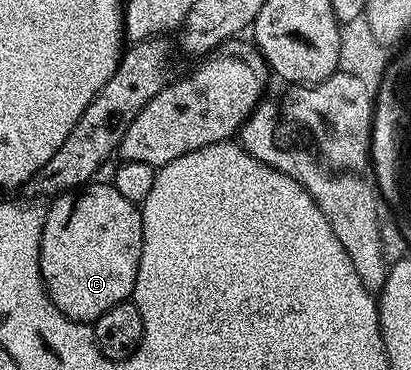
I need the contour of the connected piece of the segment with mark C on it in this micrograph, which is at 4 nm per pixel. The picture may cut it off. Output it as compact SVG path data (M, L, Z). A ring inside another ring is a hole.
M100 181L55 195L51 199L52 207L47 207L44 216L40 241L40 275L44 278L49 298L67 318L89 324L95 323L102 312L114 308L114 304L131 299L144 239L144 215L141 207L126 200L126 196L122 196L122 192L118 192L118 188L107 181Z

